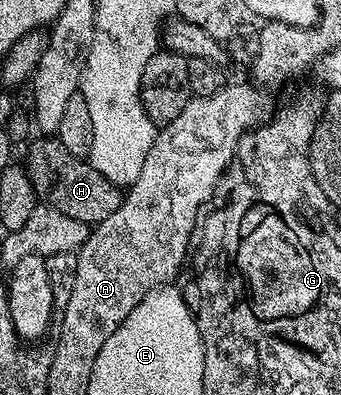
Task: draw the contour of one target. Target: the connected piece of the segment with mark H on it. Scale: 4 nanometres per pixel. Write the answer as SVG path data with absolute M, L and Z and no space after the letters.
M34 140L28 146L29 154L23 160L23 168L31 179L31 187L37 193L38 202L63 211L63 215L71 215L71 219L79 219L90 227L97 226L103 219L107 219L107 215L115 215L115 211L119 211L123 193L118 186L99 175L99 171L95 171L95 167L86 158L68 153L61 146L60 140L41 140L45 141Z

